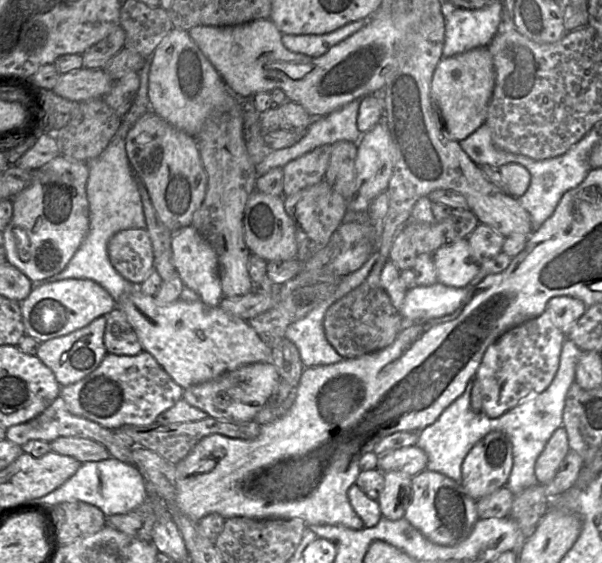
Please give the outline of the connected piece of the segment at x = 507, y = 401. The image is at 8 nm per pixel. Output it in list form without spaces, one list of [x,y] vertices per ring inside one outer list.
[[[544,311],[538,317],[509,329],[490,344],[474,378],[481,386],[482,412],[489,418],[499,417],[524,400],[546,390],[558,370],[564,340],[565,333]]]

